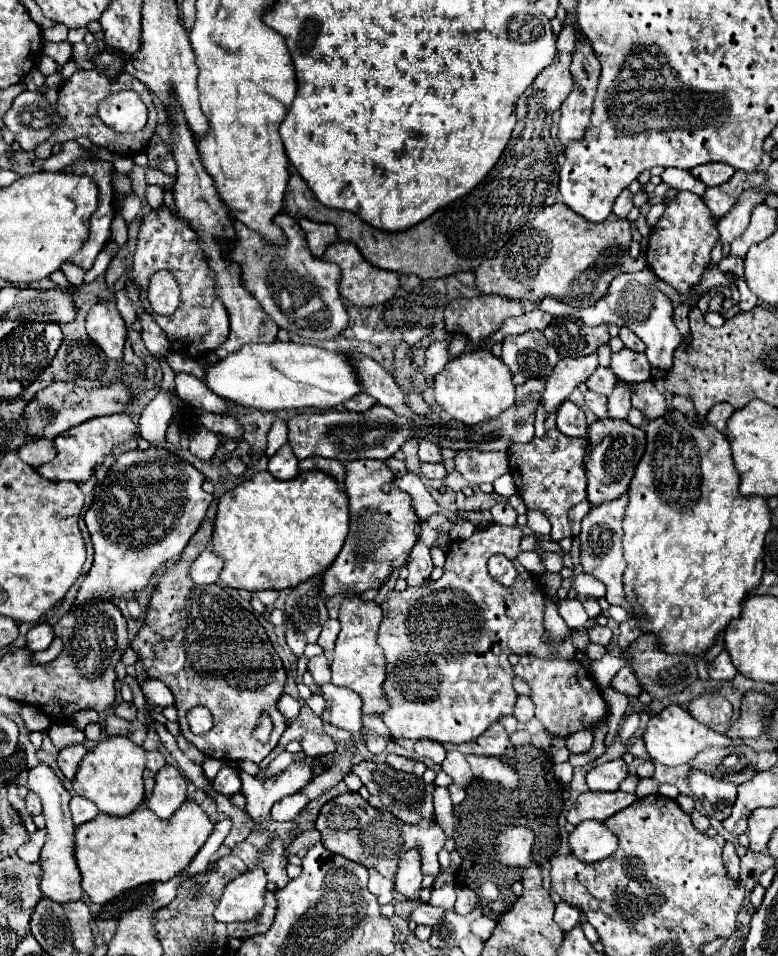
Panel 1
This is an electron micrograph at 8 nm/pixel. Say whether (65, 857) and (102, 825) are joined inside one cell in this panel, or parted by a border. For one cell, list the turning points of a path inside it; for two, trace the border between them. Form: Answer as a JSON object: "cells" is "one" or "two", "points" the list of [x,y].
{"cells":"two","points":[[76,827],[76,859],[77,866],[81,871],[81,886],[83,887],[84,892]]}

